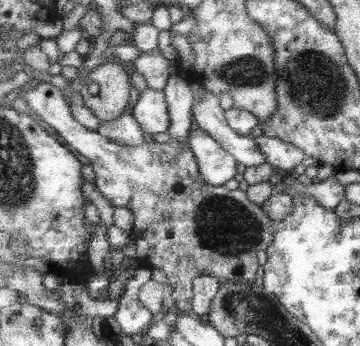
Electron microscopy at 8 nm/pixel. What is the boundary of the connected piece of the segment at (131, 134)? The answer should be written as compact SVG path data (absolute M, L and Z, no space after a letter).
M127 107L125 114L119 120L101 121L97 131L111 142L127 146L127 148L145 144L145 132L135 119L133 108Z

